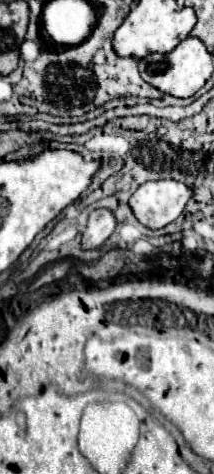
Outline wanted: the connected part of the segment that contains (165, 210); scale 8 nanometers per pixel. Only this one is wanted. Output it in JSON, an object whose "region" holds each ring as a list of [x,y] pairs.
{"region":[[[149,181],[131,195],[129,207],[141,225],[161,229],[181,215],[191,195],[193,191],[179,181]]]}

